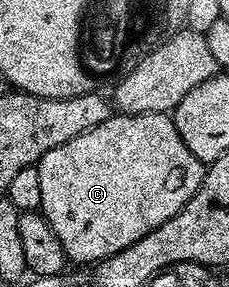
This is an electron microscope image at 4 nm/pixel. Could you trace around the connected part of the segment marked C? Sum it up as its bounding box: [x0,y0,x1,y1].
[37,112,205,264]

